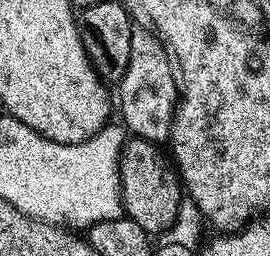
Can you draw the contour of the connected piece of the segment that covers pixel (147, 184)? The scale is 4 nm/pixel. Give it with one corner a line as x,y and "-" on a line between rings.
128,140
123,147
119,160
119,182
123,192
123,211
145,231
152,235
166,234
174,230
185,202
185,190
180,182
178,172
169,160
168,154
163,153
158,144
153,141

